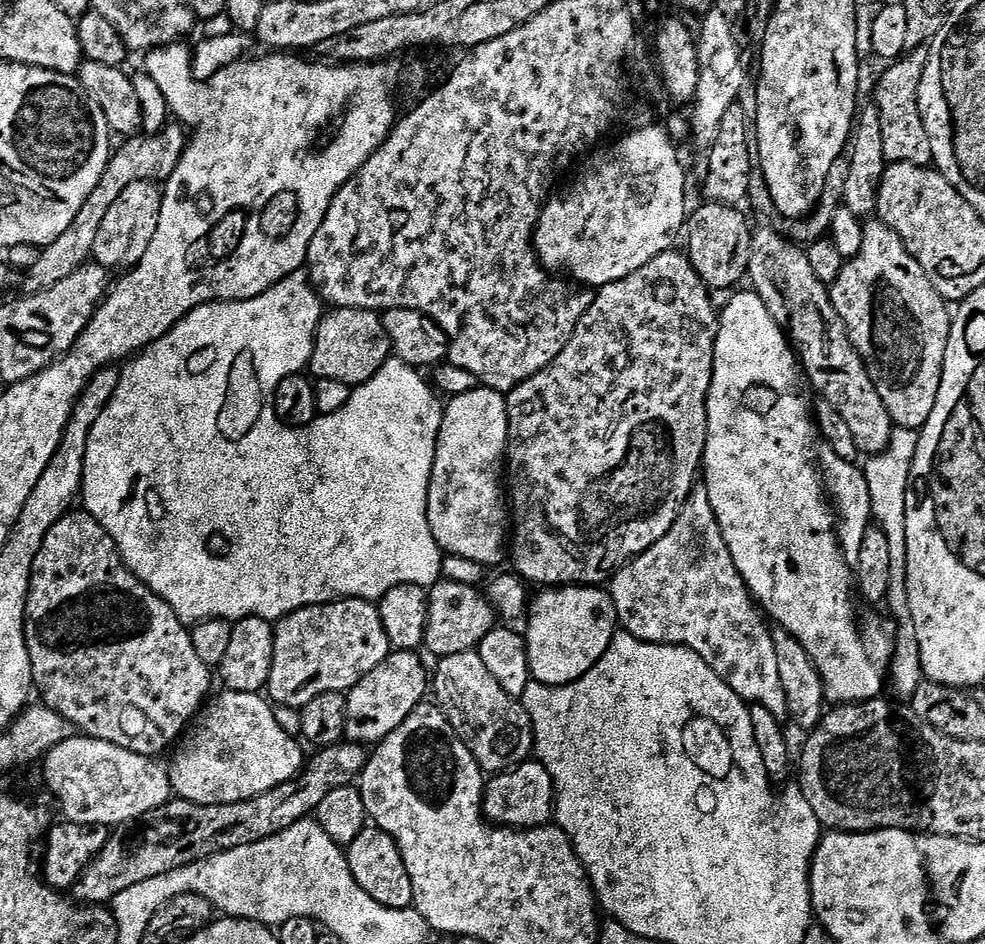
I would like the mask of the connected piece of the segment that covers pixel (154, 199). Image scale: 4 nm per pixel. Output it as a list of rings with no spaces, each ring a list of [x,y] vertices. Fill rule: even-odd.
[[[136,182],[116,199],[98,231],[92,252],[95,263],[109,270],[128,270],[139,264],[158,230],[161,202],[164,199],[163,191],[159,190],[161,189],[155,183]]]

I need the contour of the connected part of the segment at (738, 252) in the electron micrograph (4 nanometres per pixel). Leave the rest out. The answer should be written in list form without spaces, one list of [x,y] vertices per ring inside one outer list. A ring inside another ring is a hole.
[[[706,202],[697,211],[693,211],[694,229],[689,229],[690,250],[688,257],[691,264],[698,270],[705,285],[718,290],[735,289],[749,275],[752,261],[753,229],[742,212],[743,209],[729,204]]]

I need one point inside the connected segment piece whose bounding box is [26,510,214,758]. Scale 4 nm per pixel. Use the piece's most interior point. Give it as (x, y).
(93, 626)

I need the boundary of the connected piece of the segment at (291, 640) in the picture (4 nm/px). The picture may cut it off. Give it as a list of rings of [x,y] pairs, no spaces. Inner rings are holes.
[[[333,600],[331,604],[315,604],[285,616],[282,621],[282,676],[284,696],[288,704],[303,710],[322,696],[331,692],[347,694],[364,680],[375,668],[381,668],[394,649],[382,626],[380,609],[370,600]]]

